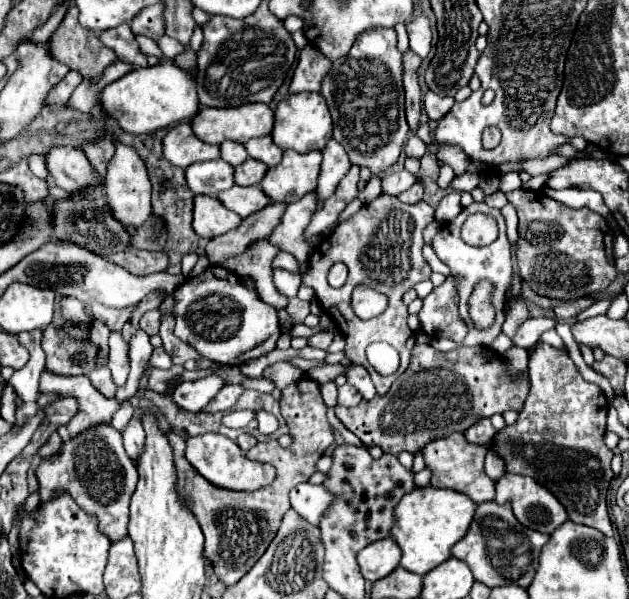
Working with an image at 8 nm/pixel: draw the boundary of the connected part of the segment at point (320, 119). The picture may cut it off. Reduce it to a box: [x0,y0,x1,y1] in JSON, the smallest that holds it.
[271,92,331,152]

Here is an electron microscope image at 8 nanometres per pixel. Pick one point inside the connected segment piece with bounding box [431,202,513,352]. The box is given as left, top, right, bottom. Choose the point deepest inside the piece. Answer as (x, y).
(493, 263)

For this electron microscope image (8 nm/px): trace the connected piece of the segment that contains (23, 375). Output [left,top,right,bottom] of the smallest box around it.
[9,330,45,424]

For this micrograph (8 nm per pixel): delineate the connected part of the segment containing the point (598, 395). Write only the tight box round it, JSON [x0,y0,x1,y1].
[487,342,613,536]

